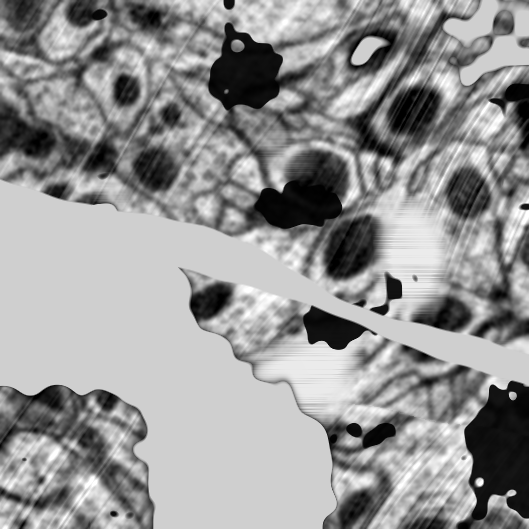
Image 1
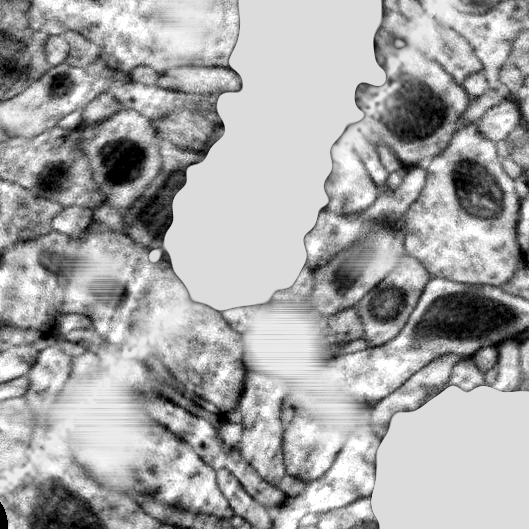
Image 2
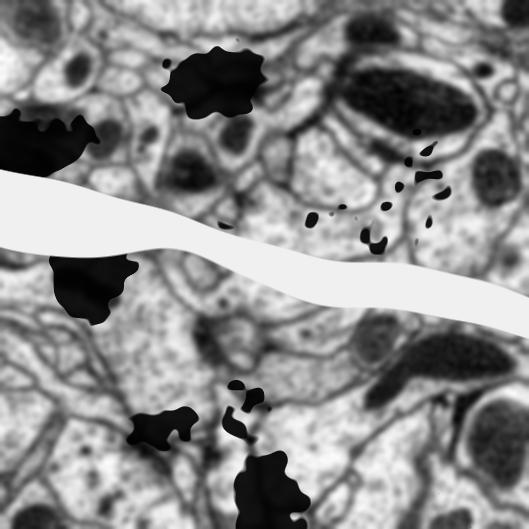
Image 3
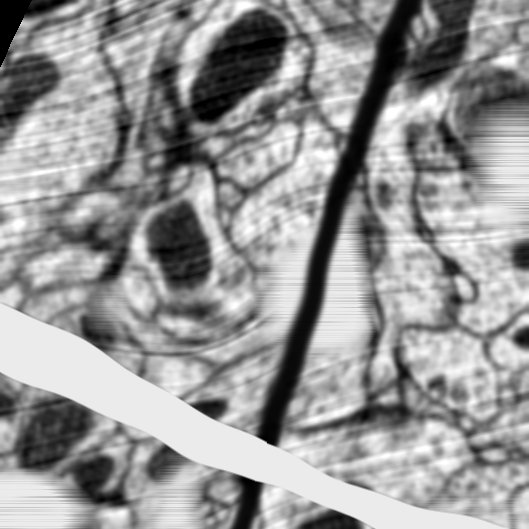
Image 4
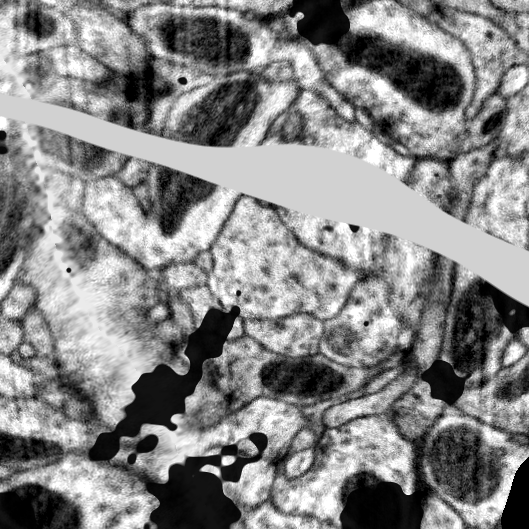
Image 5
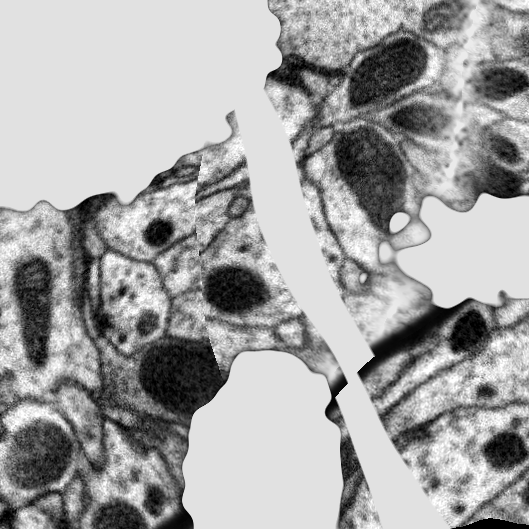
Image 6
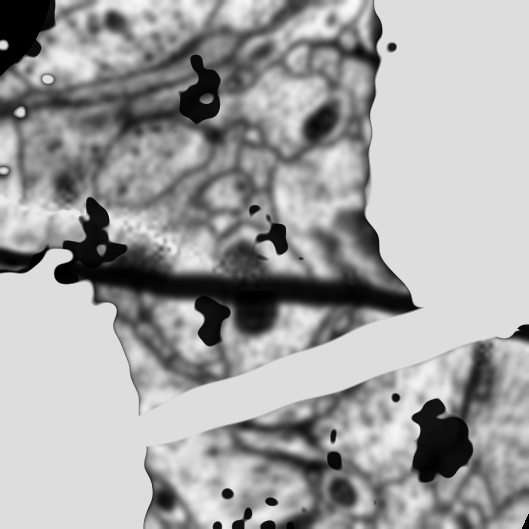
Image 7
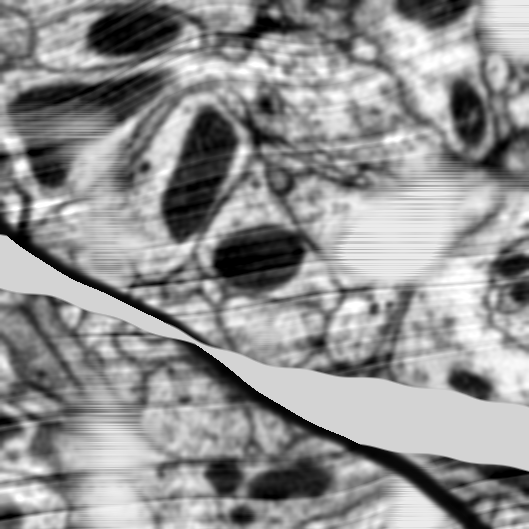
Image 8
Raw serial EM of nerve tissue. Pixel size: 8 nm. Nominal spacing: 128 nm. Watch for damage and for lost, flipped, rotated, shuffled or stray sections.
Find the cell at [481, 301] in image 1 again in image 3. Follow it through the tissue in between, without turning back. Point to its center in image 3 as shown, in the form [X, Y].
[305, 449]

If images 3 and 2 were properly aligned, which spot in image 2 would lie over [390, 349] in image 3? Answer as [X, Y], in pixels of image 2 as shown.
[401, 317]

